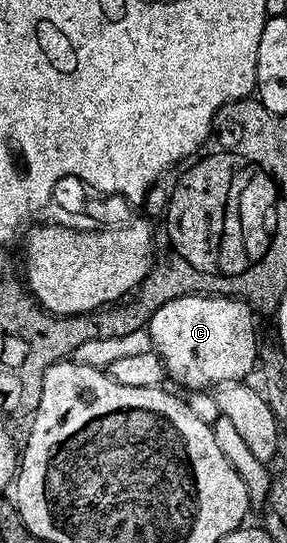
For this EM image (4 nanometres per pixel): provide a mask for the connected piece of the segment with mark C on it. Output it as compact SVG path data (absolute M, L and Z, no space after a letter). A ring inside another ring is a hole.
M194 295L165 302L155 311L147 326L152 341L152 352L161 359L168 380L178 381L185 389L209 389L228 381L244 382L257 362L259 326L253 322L255 310L239 297L228 295Z

